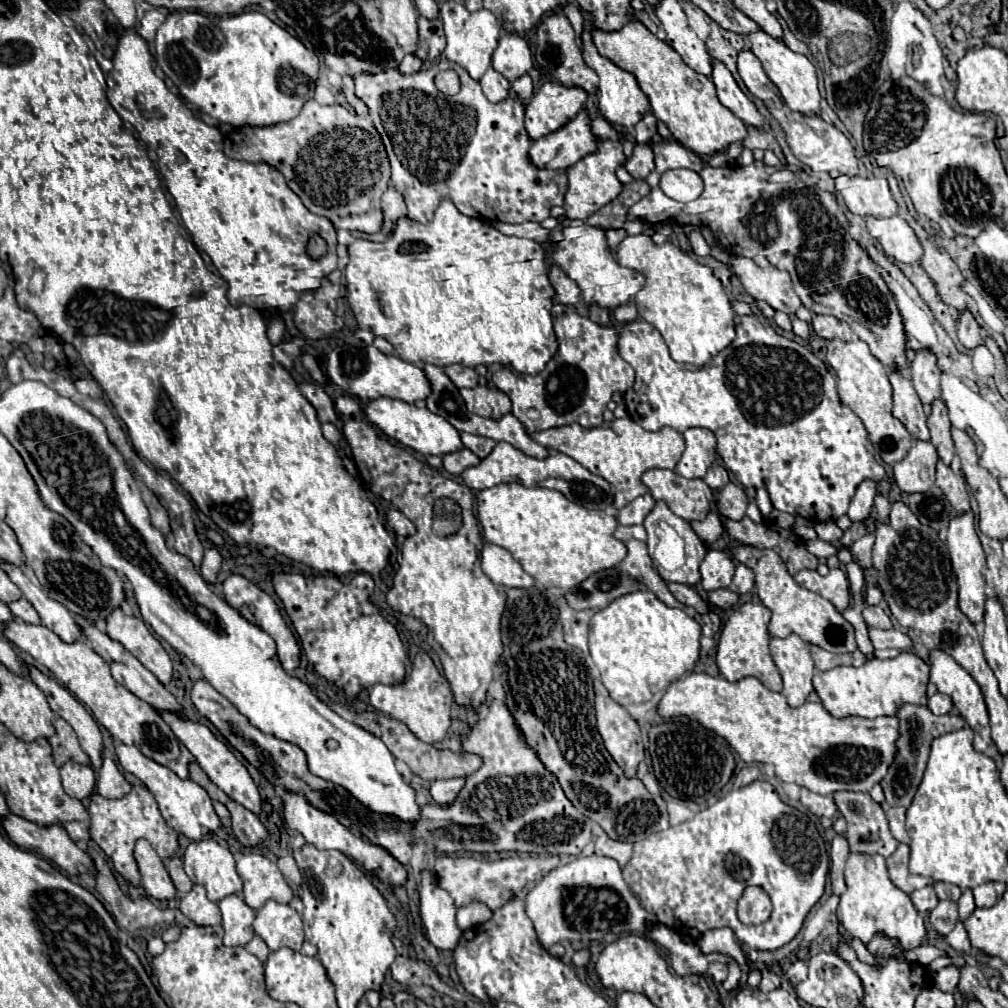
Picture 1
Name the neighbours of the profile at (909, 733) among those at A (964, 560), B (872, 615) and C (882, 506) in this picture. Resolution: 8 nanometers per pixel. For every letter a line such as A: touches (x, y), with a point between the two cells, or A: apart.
A: apart
B: apart
C: apart

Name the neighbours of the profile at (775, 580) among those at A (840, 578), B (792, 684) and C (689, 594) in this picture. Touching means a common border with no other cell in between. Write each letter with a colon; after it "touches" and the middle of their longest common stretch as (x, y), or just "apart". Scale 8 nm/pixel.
A: touches (816, 593)
B: touches (788, 635)
C: apart

